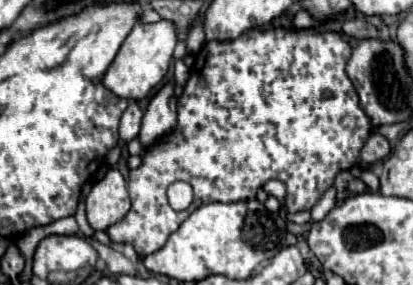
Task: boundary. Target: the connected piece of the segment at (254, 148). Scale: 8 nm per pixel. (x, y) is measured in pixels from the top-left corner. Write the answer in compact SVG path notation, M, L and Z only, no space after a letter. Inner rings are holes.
M253 28L231 42L205 42L195 56L191 78L177 102L177 128L147 150L143 164L129 172L131 210L121 222L107 230L109 238L117 244L133 244L139 256L147 256L159 250L169 234L173 234L201 204L255 198L255 192L267 180L281 180L287 184L287 212L311 210L317 198L333 184L337 172L357 164L359 150L373 130L371 120L359 108L357 92L345 74L349 54L351 46L343 34L319 34L315 30L287 32L283 28ZM177 180L189 182L195 192L187 212L175 212L165 196L167 186Z

